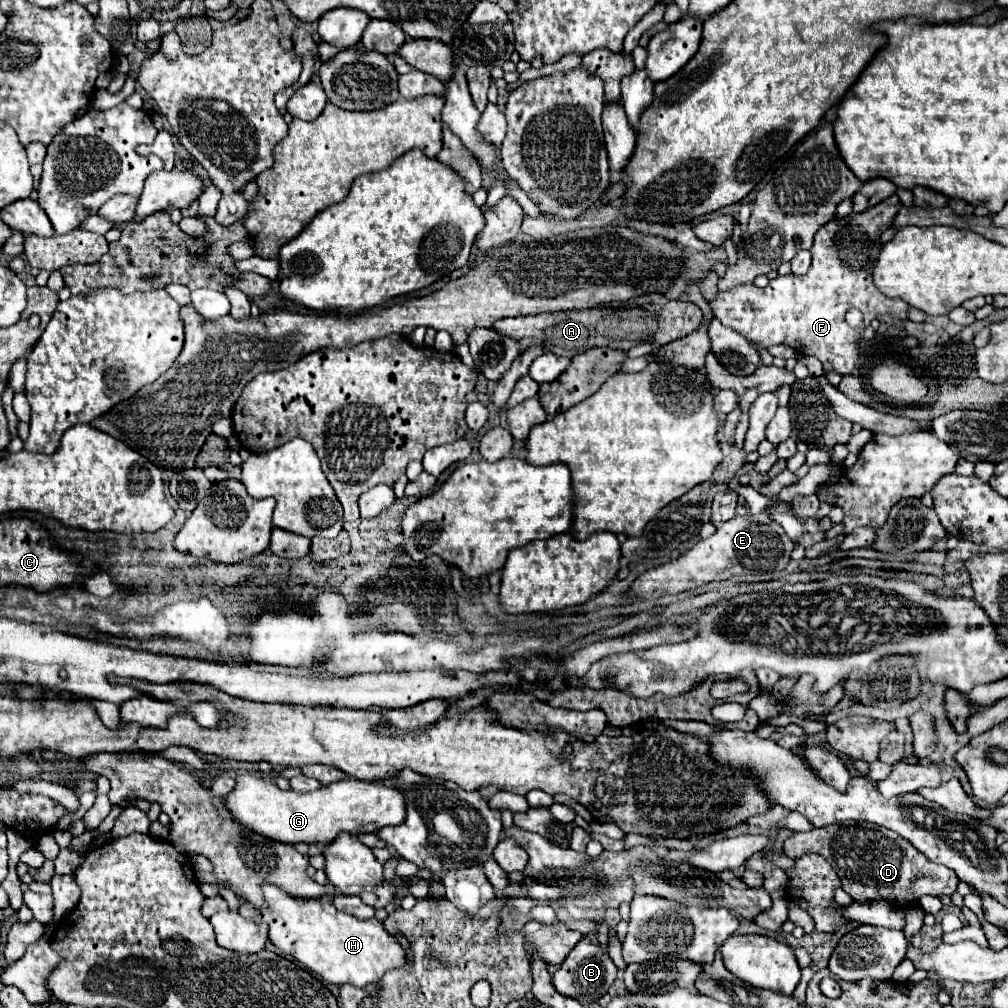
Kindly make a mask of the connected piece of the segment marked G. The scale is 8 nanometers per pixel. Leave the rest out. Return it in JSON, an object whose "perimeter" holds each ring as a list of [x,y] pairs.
{"perimeter":[[[243,773],[235,779],[233,791],[227,793],[225,805],[235,823],[271,841],[283,841],[287,845],[331,843],[341,833],[375,833],[379,827],[399,825],[399,821],[403,823],[405,817],[403,793],[385,783],[357,779],[341,779],[337,783],[323,785],[319,791],[297,793],[293,789],[281,791],[273,781],[261,779],[253,773]]]}

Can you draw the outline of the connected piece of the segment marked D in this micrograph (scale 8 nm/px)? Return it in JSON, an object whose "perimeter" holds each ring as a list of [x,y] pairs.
{"perimeter":[[[843,821],[785,839],[785,855],[797,859],[805,853],[819,853],[843,879],[843,889],[857,903],[883,901],[899,909],[917,905],[923,895],[953,895],[959,879],[945,865],[927,861],[907,839],[867,821]]]}

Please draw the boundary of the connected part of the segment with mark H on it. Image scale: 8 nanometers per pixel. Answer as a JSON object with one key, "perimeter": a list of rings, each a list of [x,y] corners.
{"perimeter":[[[275,885],[263,887],[269,903],[265,913],[251,909],[253,905],[241,903],[239,913],[255,923],[269,925],[269,941],[281,955],[291,955],[301,967],[315,973],[321,981],[333,985],[357,985],[367,987],[383,979],[383,975],[395,967],[403,967],[403,947],[385,931],[383,923],[373,919],[357,919],[349,913],[337,911],[327,899],[295,899]]]}

